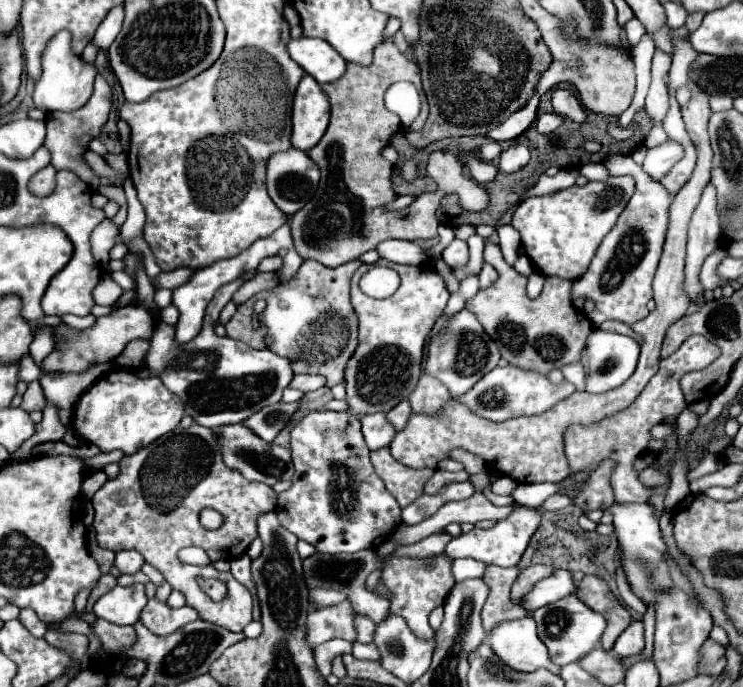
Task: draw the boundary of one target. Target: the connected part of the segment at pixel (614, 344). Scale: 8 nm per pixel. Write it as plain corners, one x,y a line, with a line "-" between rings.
595,329
591,337
587,339
587,347
581,355
581,363
587,371
587,387
585,391
589,393
605,393
609,389
615,389
623,385
635,371
637,367
637,357
639,357
639,343
633,337
625,337
619,333
609,333

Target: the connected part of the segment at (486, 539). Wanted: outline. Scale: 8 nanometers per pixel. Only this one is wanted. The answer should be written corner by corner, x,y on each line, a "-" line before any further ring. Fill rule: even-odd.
517,505
517,509
507,519
499,521
495,527
489,529
475,528
469,533
465,533
465,535
459,535
459,537
451,539
445,547
445,553
451,559
473,557
473,559
483,561
483,563
493,563
493,565
499,565
499,567
513,567
513,565
519,563
531,535
539,527
539,521
541,521
539,513
535,513
531,507

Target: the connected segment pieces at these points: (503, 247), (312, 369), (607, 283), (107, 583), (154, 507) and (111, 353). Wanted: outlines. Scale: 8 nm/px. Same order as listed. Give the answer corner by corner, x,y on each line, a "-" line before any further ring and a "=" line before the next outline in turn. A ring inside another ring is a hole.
507,224
497,227
497,235
499,237
500,250
505,261
510,265
514,265
518,259
516,252
520,245
518,231
511,224
=
313,259
303,261
301,269
297,271
295,279
287,285
279,285
271,291
261,291
251,299
265,299
267,307
263,311
261,317
261,327
255,331
251,327
251,319
249,319
249,301
239,305
235,315
231,317
231,321
225,325
227,329
227,337
243,341
255,349
271,349
273,353
285,357
291,361
291,367
295,373
311,373
311,375
323,375
327,377
327,387
333,387
337,383
343,381
343,371
347,361
353,357
355,349
357,349
357,315
353,313
355,309
351,307
351,299
349,299
349,281
353,277
353,273
361,267
361,261
351,261
345,265
339,265
335,269
325,267
-
271,335
273,343
265,343
265,337
=
611,154
603,161
603,165
613,176
633,175
637,189
619,215
619,221
611,233
607,233
599,245
589,269
581,275
581,279
573,283
573,299
589,297
595,301
597,310
587,315
594,326
600,326
607,320
623,321
631,325
649,315
647,301
653,297
651,281
661,259
669,219
667,209
673,197
659,181
651,181
651,177
643,173
641,165
637,165
629,155
=
103,575
101,579
99,579
99,583
97,583
97,587
91,591
91,595
89,595
89,601
87,601
87,613
91,613
91,609
93,609
93,603
101,597
101,595
105,595
109,589
113,589
117,585
117,581
115,581
115,577
113,575
=
195,425
195,433
203,433
197,437
179,437
179,427
163,437
159,437
159,441
153,441
151,445
147,445
147,449
139,449
139,453
133,453
131,457
123,457
119,461
119,475
115,479
109,479
95,495
93,495
93,509
95,509
95,521
93,527
97,531
97,543
103,549
109,551
123,551
123,549
135,549
143,555
143,559
153,565
155,569
159,569
159,573
165,577
165,581
175,589
181,591
187,599
187,605
191,605
197,613
199,619
203,621
211,621
219,627
225,627
233,633
241,633
245,629
245,625
249,625
251,619
251,593
239,583
235,581
235,577
231,577
231,573
221,573
217,571
213,565
207,567
195,567
195,565
183,565
177,559
177,551
189,545
197,545
201,549
207,551
211,563
217,559
235,559
241,553
245,553
245,549
249,547
249,543
257,537
257,519
263,513
269,513
277,507
277,493
265,485
265,483
255,483
255,481
247,481
241,477
239,471
223,465
223,457
219,453
219,435
215,429
207,429
207,427
197,427
-
203,509
215,509
219,513
225,515
225,523
221,529
211,531
205,529
199,523
199,513
-
203,575
203,577
217,577
221,581
227,583
229,587
229,595
219,601
213,603
195,583
195,577
=
127,305
127,307
115,309
107,317
99,317
97,323
85,331
77,331
77,329
63,323
57,327
57,333
59,333
59,337
65,337
65,343
59,343
57,349
45,357
43,367
49,371
85,371
95,363
111,361
123,351
123,347
129,341
149,339
153,335
157,321
153,321
151,317
153,315
147,313
145,309
141,309
139,305

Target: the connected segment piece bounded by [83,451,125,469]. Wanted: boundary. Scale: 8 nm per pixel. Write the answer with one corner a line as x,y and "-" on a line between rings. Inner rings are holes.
111,451
111,453
101,453
91,459
83,459
87,469
103,469
107,463
117,463
125,453
123,451

